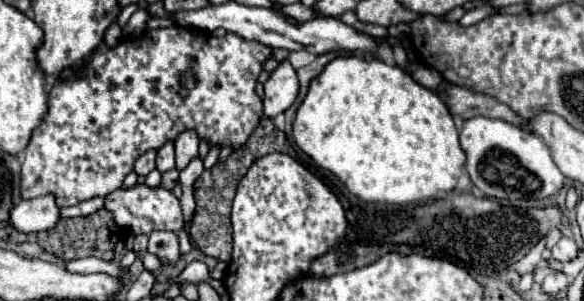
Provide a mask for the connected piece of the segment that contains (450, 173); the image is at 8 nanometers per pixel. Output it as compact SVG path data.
M354 55L334 59L312 79L308 95L294 119L294 141L318 167L334 173L352 195L366 203L402 205L438 199L456 187L466 163L452 115L438 93L418 85L400 67Z

